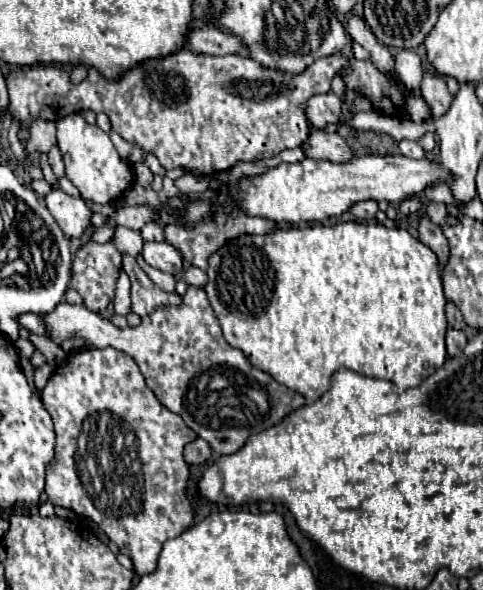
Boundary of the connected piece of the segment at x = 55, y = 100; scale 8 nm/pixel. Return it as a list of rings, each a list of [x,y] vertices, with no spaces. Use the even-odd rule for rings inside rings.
[[[188,50],[138,62],[118,80],[104,78],[96,68],[90,68],[80,84],[70,84],[68,72],[58,66],[36,64],[14,70],[6,78],[10,92],[8,112],[26,130],[38,118],[56,122],[72,112],[104,112],[108,114],[114,132],[150,152],[144,162],[154,174],[166,176],[166,170],[178,166],[194,174],[204,174],[185,173],[176,184],[182,192],[203,193],[208,189],[206,182],[202,182],[202,178],[208,178],[206,174],[228,170],[240,160],[254,162],[264,156],[274,156],[284,148],[300,146],[310,132],[310,124],[304,116],[306,100],[314,94],[330,92],[334,74],[342,72],[346,66],[350,68],[350,74],[344,76],[348,90],[368,96],[376,110],[382,108],[384,114],[402,116],[402,102],[406,98],[402,84],[396,76],[376,70],[372,62],[358,62],[348,60],[342,54],[332,54],[316,60],[302,74],[286,74],[264,68],[252,58],[240,54],[196,56]],[[136,96],[148,100],[148,114],[136,116]]]

